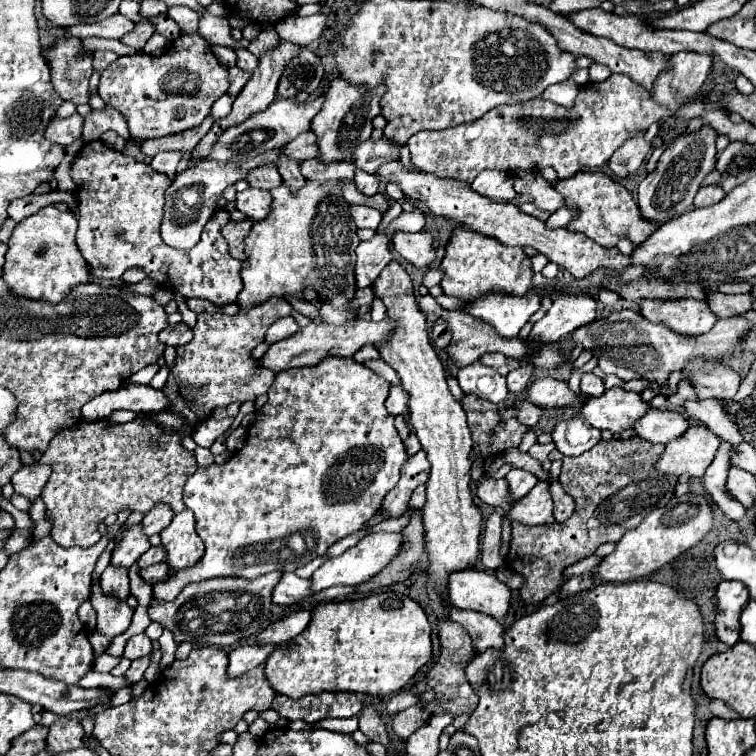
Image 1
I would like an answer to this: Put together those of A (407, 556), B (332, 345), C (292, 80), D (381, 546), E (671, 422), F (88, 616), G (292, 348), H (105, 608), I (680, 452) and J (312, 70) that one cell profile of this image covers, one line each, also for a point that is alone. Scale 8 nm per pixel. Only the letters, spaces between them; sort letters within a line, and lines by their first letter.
A
B G
C J
D
E
F
H
I

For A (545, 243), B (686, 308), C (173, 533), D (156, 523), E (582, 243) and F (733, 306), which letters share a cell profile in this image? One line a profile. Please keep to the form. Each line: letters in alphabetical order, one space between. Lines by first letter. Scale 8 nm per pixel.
A E
B
C
D
F

